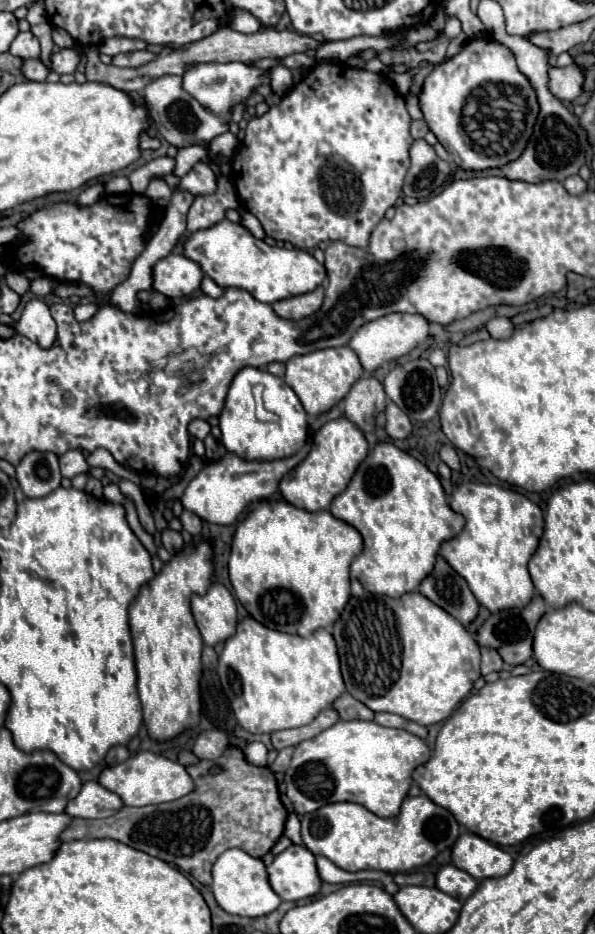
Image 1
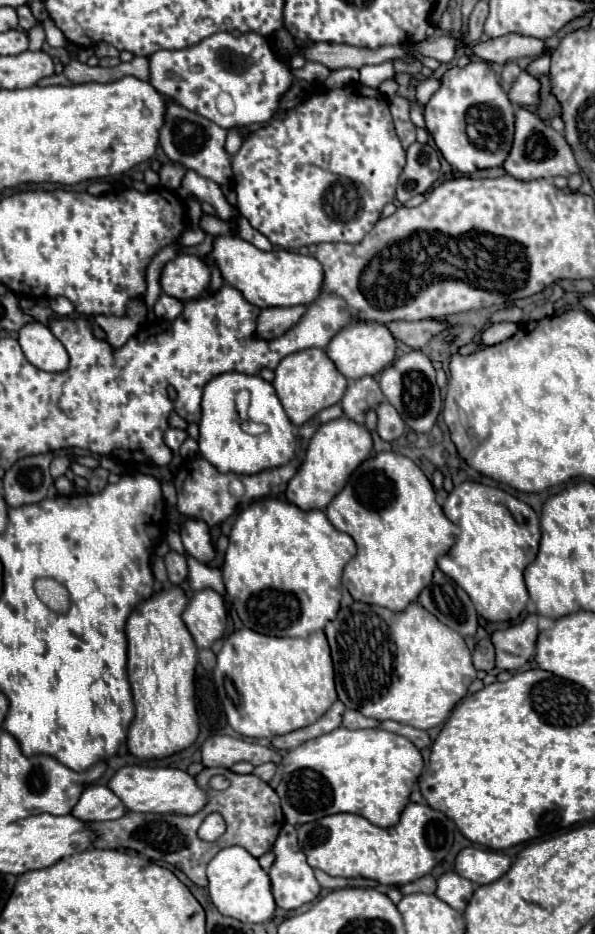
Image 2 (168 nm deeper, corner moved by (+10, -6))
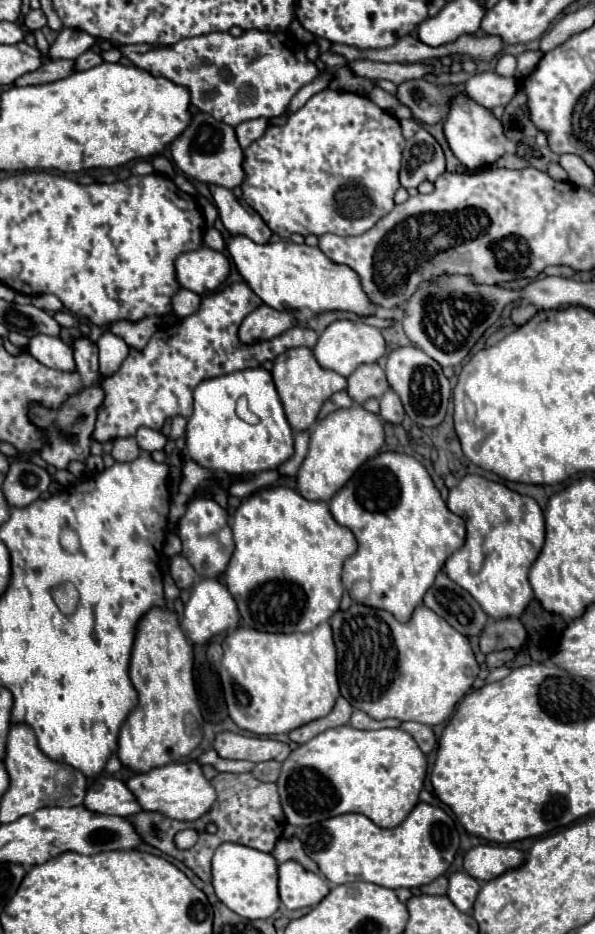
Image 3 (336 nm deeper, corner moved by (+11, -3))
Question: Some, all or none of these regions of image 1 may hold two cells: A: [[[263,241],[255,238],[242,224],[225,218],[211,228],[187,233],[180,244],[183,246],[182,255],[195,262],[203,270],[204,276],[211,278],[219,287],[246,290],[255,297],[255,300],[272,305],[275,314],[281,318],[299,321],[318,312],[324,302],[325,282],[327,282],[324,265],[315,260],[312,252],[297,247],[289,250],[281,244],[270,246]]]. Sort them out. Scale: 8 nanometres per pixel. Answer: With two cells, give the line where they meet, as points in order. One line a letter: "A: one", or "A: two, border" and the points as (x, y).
A: two, border (324, 285), (321, 284), (311, 291), (278, 299), (271, 304)

